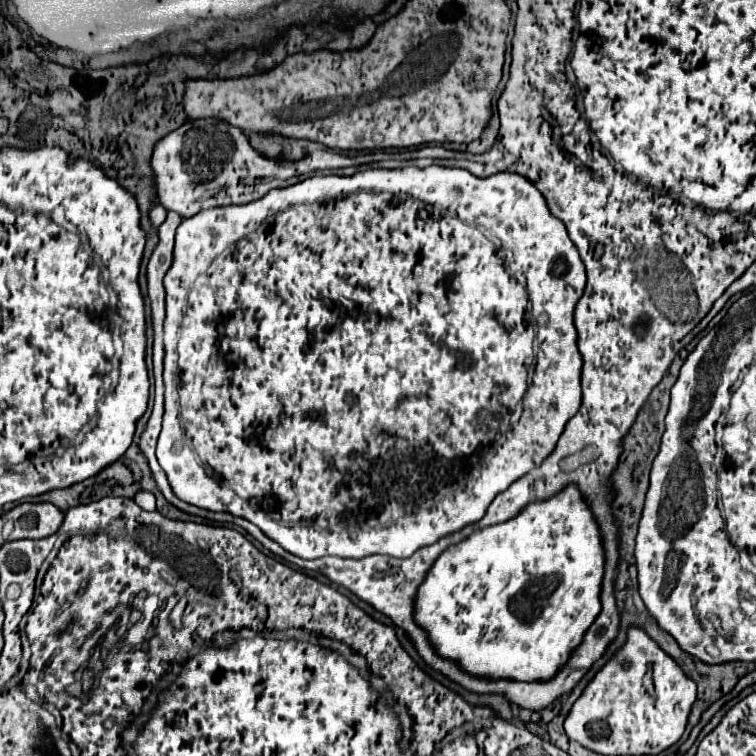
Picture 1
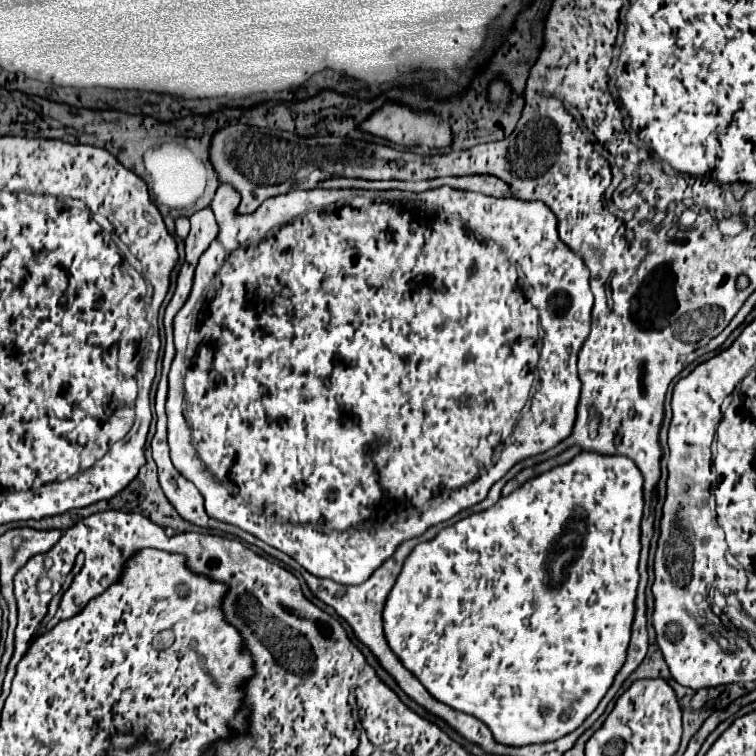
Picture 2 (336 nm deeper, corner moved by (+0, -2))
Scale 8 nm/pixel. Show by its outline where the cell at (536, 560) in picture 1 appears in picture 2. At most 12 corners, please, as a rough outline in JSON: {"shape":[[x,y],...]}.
{"shape":[[580,452],[418,544],[384,634],[508,746],[624,664],[642,474]]}

